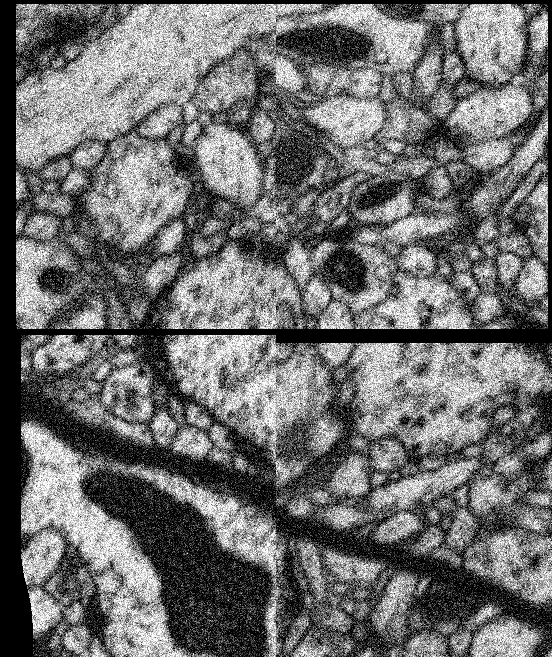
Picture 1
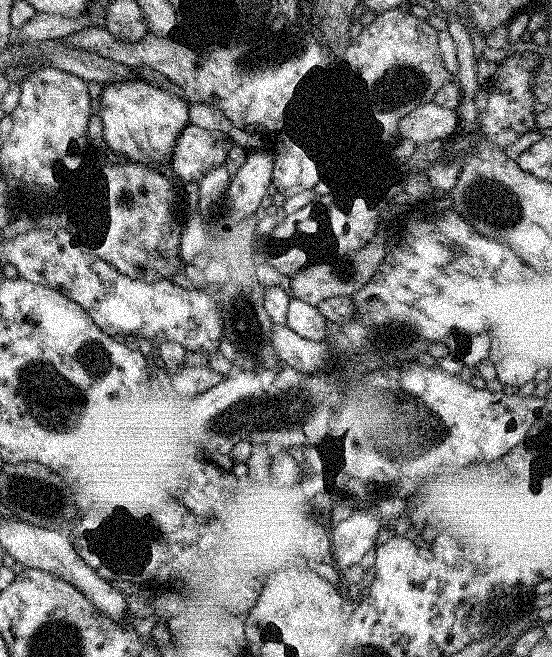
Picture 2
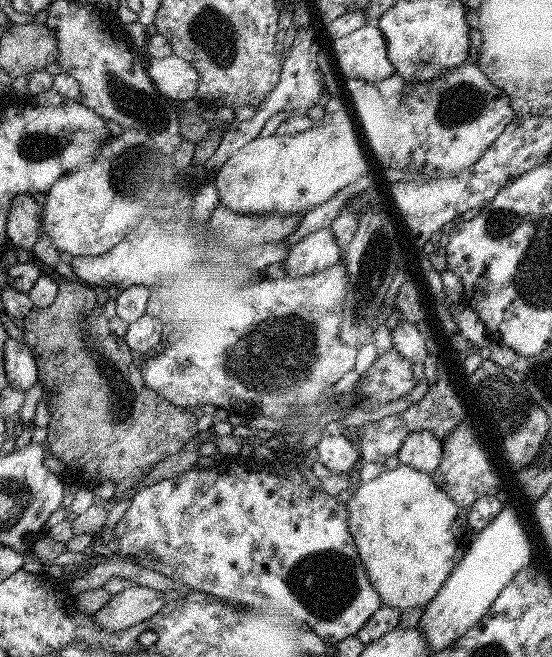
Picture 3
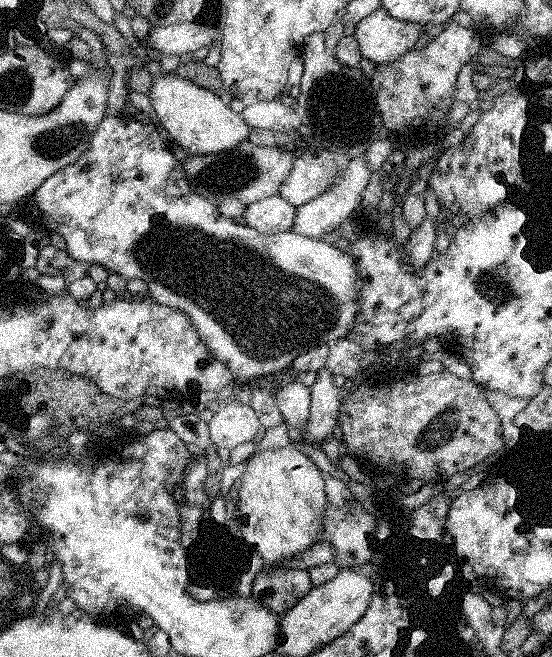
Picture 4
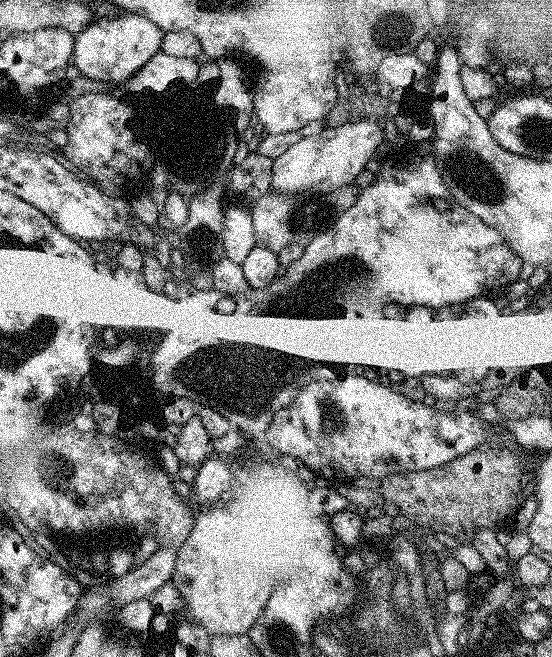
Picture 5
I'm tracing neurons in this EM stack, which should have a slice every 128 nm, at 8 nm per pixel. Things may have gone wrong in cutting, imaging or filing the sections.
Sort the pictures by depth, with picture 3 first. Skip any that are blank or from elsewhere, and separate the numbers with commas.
3, 2, 5, 4, 1

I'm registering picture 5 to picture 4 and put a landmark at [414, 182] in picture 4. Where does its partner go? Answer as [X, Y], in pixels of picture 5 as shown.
[129, 216]

